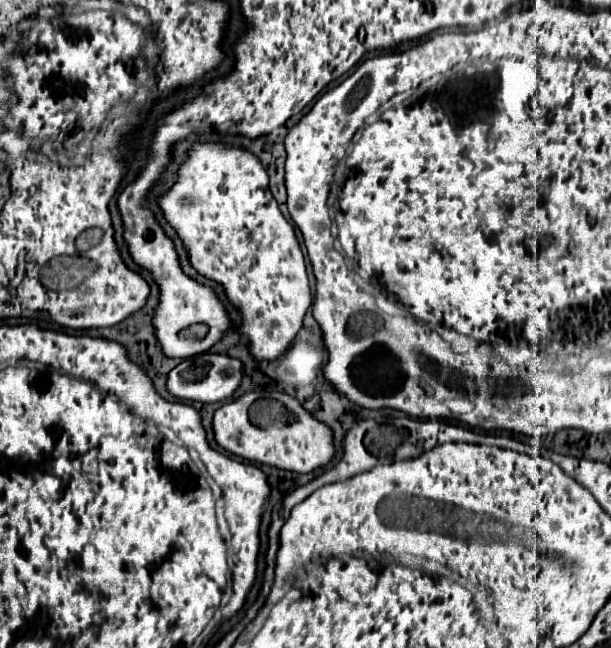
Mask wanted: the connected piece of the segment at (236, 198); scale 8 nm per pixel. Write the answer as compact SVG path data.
M222 143L194 145L174 187L160 199L166 221L178 231L188 249L188 257L198 273L224 285L228 299L240 309L240 333L248 335L250 351L256 359L278 359L296 337L304 313L312 305L304 255L294 227L284 219L276 199L268 189L268 175L262 163L248 151Z

